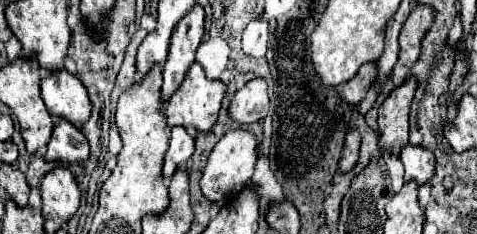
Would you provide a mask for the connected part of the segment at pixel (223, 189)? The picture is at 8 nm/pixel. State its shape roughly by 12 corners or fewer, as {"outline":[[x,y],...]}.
{"outline":[[232,130],[208,156],[206,200],[242,192],[258,158],[256,136]]}

